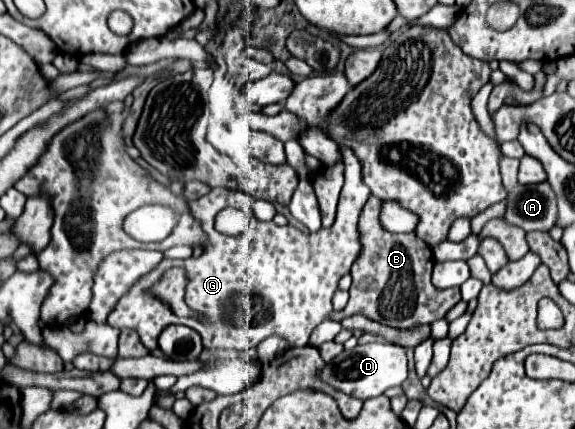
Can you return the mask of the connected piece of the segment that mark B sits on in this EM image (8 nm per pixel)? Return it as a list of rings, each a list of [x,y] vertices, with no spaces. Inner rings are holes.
[[[372,196],[364,208],[364,214],[360,214],[360,222],[358,222],[358,230],[360,230],[360,242],[362,242],[362,254],[354,260],[352,266],[352,286],[350,286],[350,300],[346,304],[344,310],[334,312],[330,316],[330,320],[340,322],[340,318],[348,318],[354,314],[362,314],[374,322],[392,326],[392,328],[414,328],[414,326],[422,326],[422,324],[432,324],[438,318],[444,318],[460,300],[460,288],[446,288],[446,290],[438,290],[434,288],[434,284],[430,282],[430,274],[432,274],[432,262],[434,262],[434,254],[432,248],[426,246],[424,240],[420,240],[416,234],[390,234],[386,230],[382,230],[380,222],[380,200],[376,196]]]

